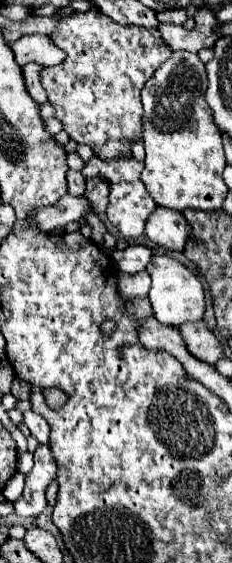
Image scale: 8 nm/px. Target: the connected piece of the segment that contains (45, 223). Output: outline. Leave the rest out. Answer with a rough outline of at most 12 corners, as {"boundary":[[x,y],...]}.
{"boundary":[[65,194],[49,208],[29,216],[41,232],[79,222],[89,208],[83,196]]}

